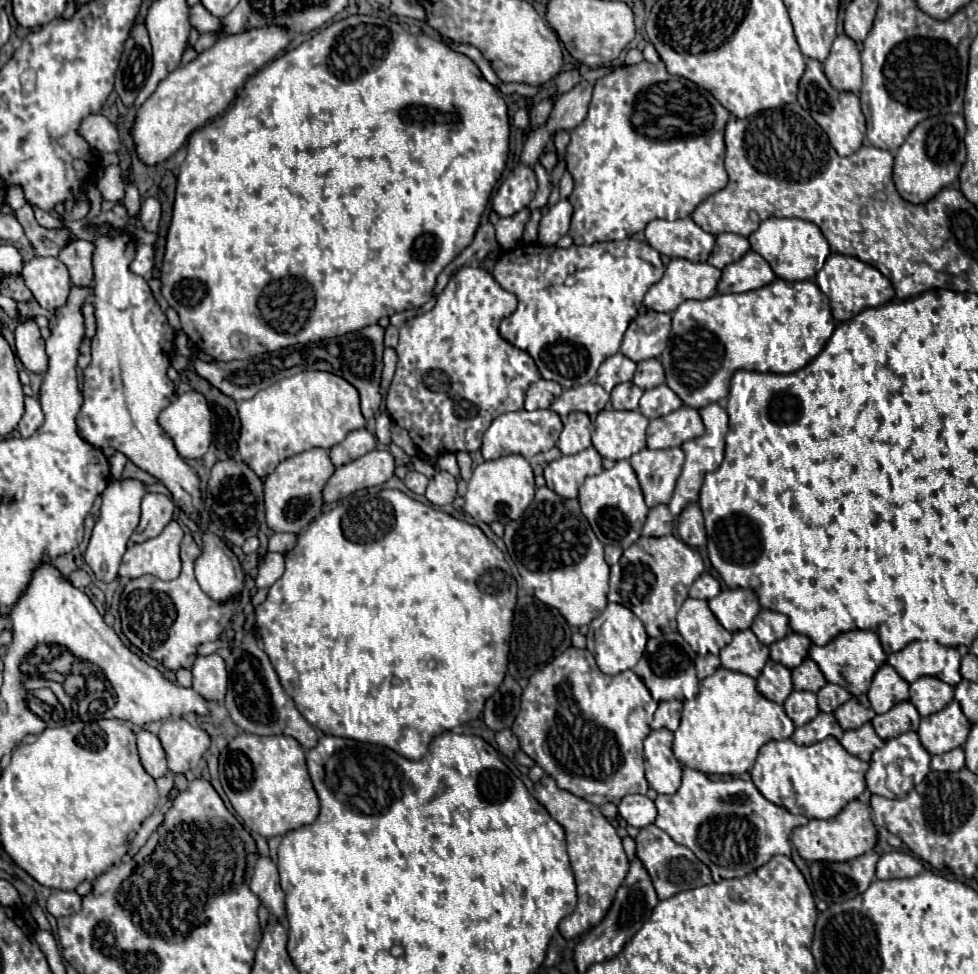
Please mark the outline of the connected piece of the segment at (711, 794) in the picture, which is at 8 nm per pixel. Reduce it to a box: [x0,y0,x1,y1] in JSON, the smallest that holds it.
[655,767,807,881]

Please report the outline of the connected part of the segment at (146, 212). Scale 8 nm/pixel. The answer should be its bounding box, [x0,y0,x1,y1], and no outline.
[141,197,161,231]

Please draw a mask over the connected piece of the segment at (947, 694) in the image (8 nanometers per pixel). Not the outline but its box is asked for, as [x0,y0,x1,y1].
[911,677,953,715]

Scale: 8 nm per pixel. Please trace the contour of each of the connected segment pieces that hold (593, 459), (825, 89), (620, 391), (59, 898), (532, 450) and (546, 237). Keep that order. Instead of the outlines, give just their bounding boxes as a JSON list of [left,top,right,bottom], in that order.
[[545,447,603,499],[799,59,867,157],[611,383,643,411],[47,891,81,917],[481,409,561,459],[539,199,573,245]]

